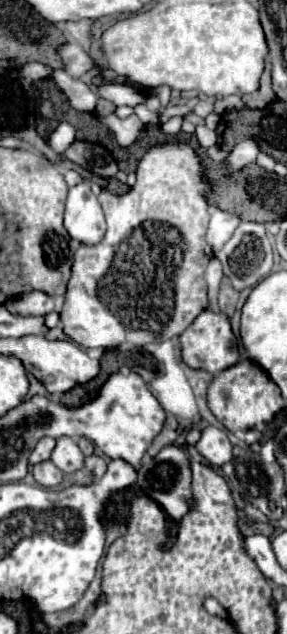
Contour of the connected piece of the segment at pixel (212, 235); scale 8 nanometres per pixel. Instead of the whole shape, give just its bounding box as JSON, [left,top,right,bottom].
[206,202,240,250]

